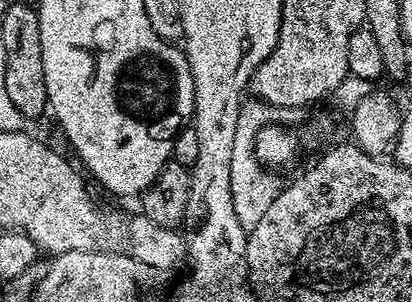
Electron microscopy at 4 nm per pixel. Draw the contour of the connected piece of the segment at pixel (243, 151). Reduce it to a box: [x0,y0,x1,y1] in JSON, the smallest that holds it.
[230,98,282,230]

